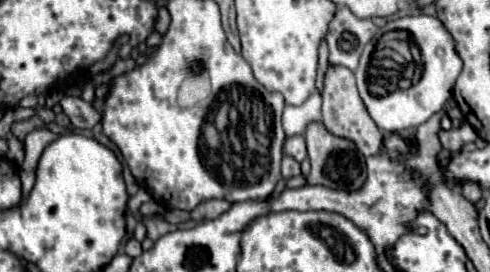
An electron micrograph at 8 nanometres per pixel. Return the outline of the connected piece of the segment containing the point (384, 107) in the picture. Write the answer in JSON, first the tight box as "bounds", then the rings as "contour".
{"bounds":[355,16,462,132],"contour":[[[406,16],[406,18],[398,18],[388,22],[382,32],[388,32],[390,28],[402,28],[406,30],[414,44],[420,48],[422,54],[422,80],[418,80],[418,84],[412,84],[406,92],[390,92],[390,96],[374,96],[370,94],[367,81],[367,70],[370,65],[371,58],[368,59],[365,50],[363,50],[358,71],[355,73],[357,80],[357,89],[360,90],[360,98],[370,114],[370,118],[374,120],[374,124],[382,130],[382,132],[400,132],[404,128],[416,128],[420,124],[424,124],[432,114],[436,114],[446,100],[452,96],[452,86],[462,70],[462,60],[454,50],[454,40],[452,36],[446,32],[446,28],[442,26],[442,22],[434,16]]]}

